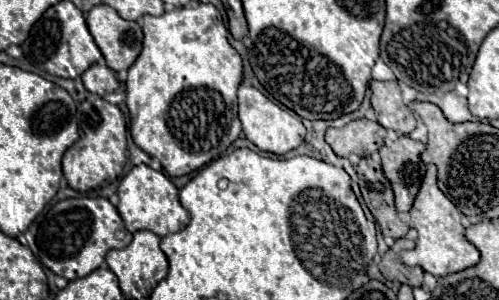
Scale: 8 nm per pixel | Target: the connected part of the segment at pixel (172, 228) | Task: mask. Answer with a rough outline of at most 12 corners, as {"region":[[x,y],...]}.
{"region":[[146,164],[118,186],[130,232],[160,238],[190,224],[178,188]]}

